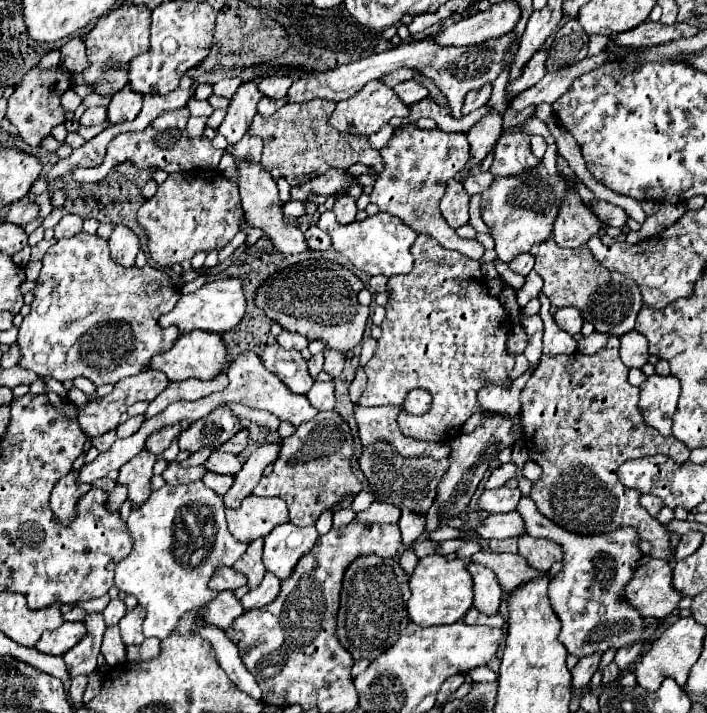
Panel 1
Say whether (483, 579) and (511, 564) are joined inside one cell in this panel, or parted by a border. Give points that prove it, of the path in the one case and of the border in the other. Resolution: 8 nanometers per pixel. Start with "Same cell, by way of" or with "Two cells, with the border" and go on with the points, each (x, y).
Two cells, with the border (471, 560), (492, 569), (503, 591)

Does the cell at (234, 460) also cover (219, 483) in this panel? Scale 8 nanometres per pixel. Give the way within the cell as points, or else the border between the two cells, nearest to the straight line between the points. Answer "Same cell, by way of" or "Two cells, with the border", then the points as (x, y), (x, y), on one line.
Two cells, with the border (207, 472), (211, 471), (212, 473), (235, 476)

